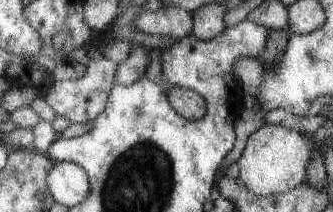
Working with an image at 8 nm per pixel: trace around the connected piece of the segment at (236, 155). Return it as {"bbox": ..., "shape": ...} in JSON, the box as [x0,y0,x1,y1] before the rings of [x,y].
{"bbox":[216,107,265,183],"shape":[[[257,107],[253,112],[240,110],[237,121],[234,123],[236,141],[233,149],[225,157],[225,160],[220,165],[220,169],[216,173],[217,183],[223,176],[225,169],[229,165],[238,162],[245,150],[248,138],[265,124],[265,121],[263,121],[263,115],[265,113],[265,109],[260,107]]]}

